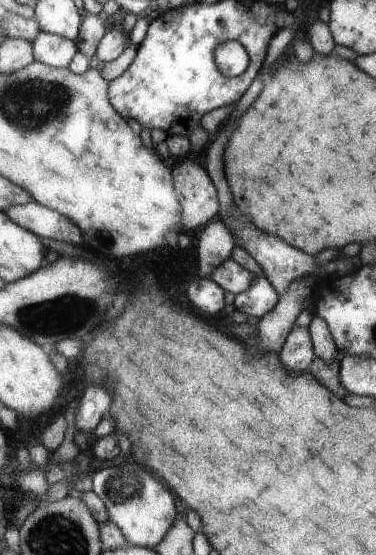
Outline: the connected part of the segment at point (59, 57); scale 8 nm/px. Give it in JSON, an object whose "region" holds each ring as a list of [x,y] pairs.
{"region":[[[42,30],[31,44],[33,57],[51,67],[68,67],[71,58],[79,51],[73,40]]]}

